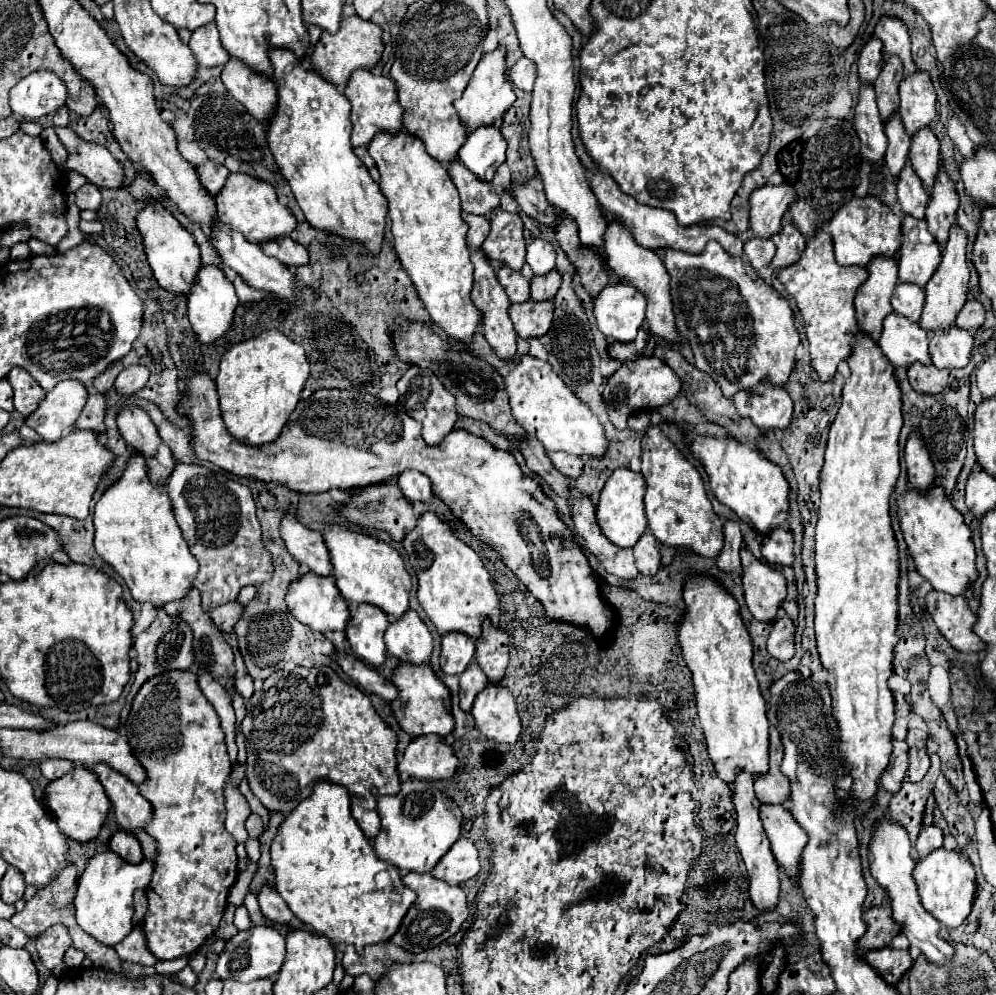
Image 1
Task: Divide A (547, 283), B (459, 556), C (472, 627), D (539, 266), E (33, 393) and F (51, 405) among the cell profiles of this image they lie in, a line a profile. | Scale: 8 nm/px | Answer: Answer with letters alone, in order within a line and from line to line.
A
B C
D
E
F

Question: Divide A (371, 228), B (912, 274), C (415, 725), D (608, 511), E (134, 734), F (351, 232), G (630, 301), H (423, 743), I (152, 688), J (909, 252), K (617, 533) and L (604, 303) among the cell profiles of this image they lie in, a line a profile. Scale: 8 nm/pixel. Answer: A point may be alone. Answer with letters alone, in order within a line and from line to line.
A F
B J
C
D K
E I
G L
H

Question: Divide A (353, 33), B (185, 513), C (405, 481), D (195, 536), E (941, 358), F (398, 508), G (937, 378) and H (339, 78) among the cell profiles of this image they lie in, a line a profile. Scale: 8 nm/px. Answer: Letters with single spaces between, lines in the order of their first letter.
A H
B D
C
E
F
G

